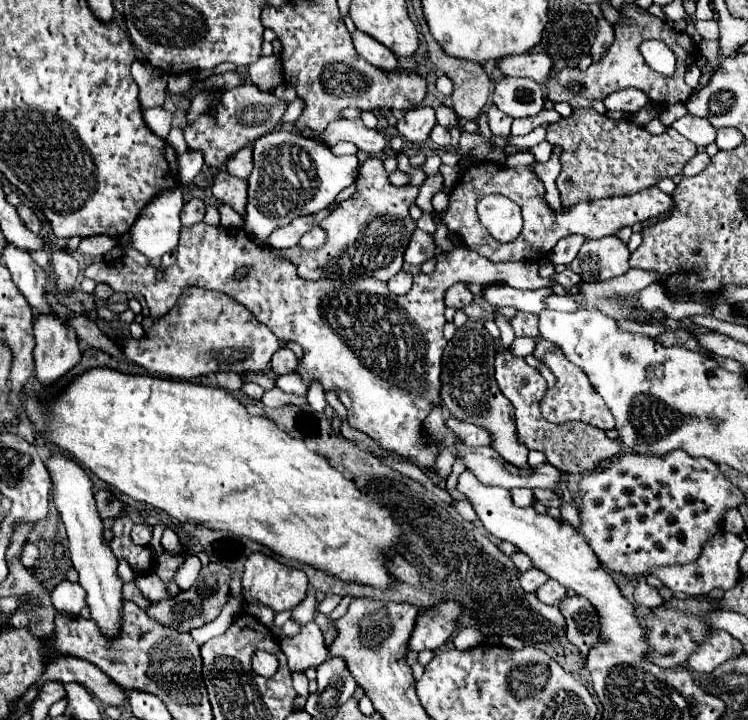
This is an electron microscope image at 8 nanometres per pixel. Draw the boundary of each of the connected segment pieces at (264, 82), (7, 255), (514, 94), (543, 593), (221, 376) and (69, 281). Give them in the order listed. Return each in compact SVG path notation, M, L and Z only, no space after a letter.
M262 56L258 58L254 64L248 66L248 74L250 80L266 92L272 92L276 86L280 86L284 82L282 78L282 62L278 56Z
M8 244L8 250L4 250L2 262L10 270L14 284L24 294L34 312L42 316L52 314L54 310L46 300L46 270L42 270L26 250L20 250L12 244Z
M504 76L494 88L494 104L512 118L528 118L542 110L544 90L528 78Z
M548 580L546 584L542 584L542 586L536 590L536 596L538 596L538 600L544 602L544 604L558 606L560 600L566 598L566 588L564 588L560 582Z
M218 372L216 378L218 378L220 388L230 390L230 392L238 392L242 388L242 384L244 384L242 378L238 374L234 374L234 372Z
M62 248L52 250L52 272L56 276L56 288L60 294L70 294L78 278L78 262L70 252Z

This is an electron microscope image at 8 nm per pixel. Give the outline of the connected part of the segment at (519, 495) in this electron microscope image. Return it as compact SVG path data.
M514 488L512 500L516 500L516 504L520 504L520 506L528 506L534 502L534 492L530 488Z

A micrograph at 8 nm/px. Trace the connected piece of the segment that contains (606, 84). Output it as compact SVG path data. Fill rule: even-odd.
M624 4L620 10L620 20L614 26L614 42L612 46L602 54L598 64L590 64L588 70L580 72L578 68L564 68L560 72L556 72L554 76L548 78L546 84L542 84L546 88L546 98L552 102L568 102L574 110L582 110L582 108L592 108L594 100L604 100L608 94L622 90L622 88L638 88L642 92L646 92L650 96L652 102L660 104L660 106L668 106L668 104L678 104L678 102L686 102L692 94L692 88L686 86L684 82L684 72L688 64L694 64L698 58L698 46L692 42L692 38L684 32L676 32L672 30L672 26L664 24L660 18L652 16L648 10L642 10L636 4ZM644 40L662 40L670 46L670 50L676 54L676 72L668 78L662 76L658 72L652 72L652 68L644 62L642 54L638 52L640 42ZM570 82L582 82L586 86L586 90L582 92L582 100L574 100L574 94L568 92L566 84Z

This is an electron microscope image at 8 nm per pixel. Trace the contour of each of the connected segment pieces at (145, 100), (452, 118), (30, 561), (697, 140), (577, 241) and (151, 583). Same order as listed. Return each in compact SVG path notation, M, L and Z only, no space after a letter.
M136 60L130 68L134 82L138 84L138 100L142 108L154 108L154 106L164 106L166 98L166 88L168 88L168 76L160 72L158 68L152 68L148 62Z
M440 106L438 110L436 110L436 118L438 118L438 124L440 126L444 126L444 128L454 128L454 126L458 126L458 116L456 116L456 112L452 112L450 108L446 108L446 106Z
M28 542L28 544L24 546L24 550L22 550L22 556L20 556L22 564L28 566L28 568L34 568L36 562L38 562L38 558L40 558L40 550L38 550L34 544Z
M682 116L678 118L672 128L676 132L680 132L684 138L688 138L690 142L694 142L696 146L708 146L714 142L716 138L716 128L712 128L712 124L704 118L696 118L696 116Z
M568 236L564 240L560 240L556 244L556 248L552 250L552 262L554 264L564 264L564 266L570 266L572 260L576 258L580 246L586 242L584 236Z
M150 572L148 576L140 576L140 578L136 578L134 582L136 582L136 586L142 590L142 594L144 594L148 600L152 600L152 602L160 602L160 600L170 600L170 598L172 598L172 596L168 594L168 590L164 588L166 584L164 584L154 572Z

